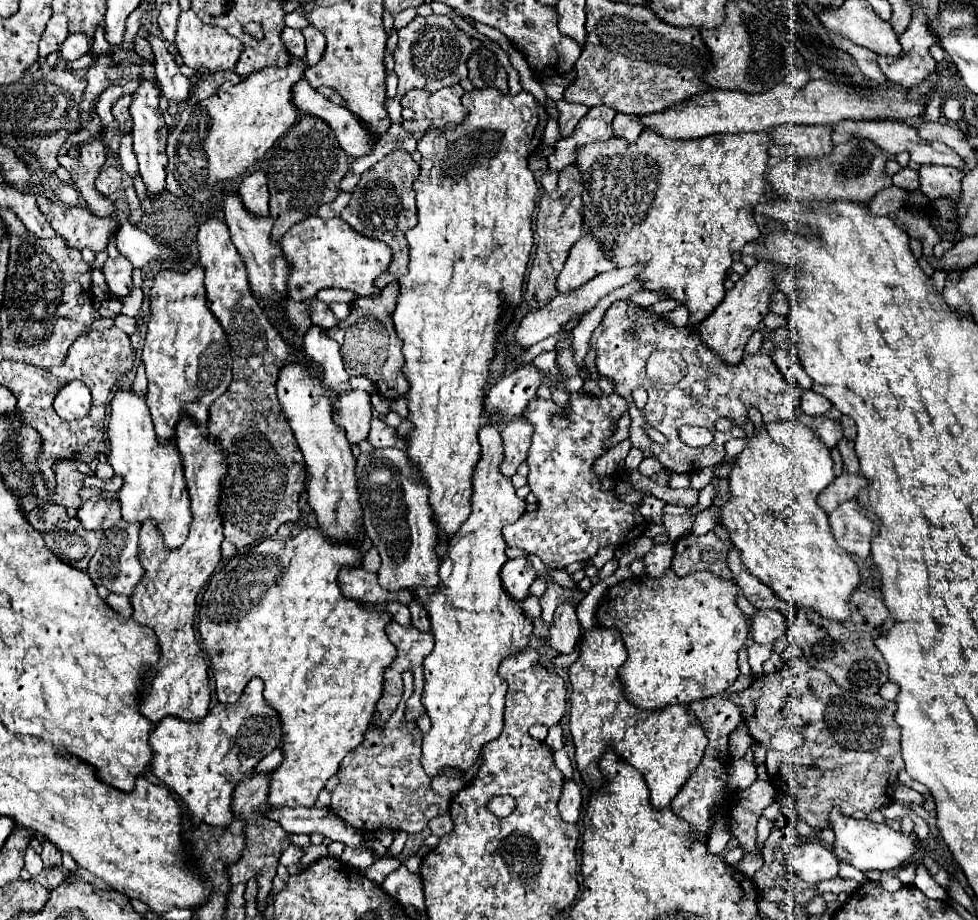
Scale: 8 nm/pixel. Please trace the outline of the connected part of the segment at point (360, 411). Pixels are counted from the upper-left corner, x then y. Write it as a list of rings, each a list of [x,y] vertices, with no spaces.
[[[351,391],[343,395],[335,403],[335,421],[343,427],[345,437],[351,445],[359,445],[369,435],[369,421],[371,421],[371,401],[369,395],[363,391]]]

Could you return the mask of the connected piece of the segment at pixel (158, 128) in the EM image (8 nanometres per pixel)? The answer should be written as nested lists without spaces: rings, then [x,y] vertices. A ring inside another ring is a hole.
[[[139,79],[141,87],[133,93],[133,103],[131,103],[131,117],[133,117],[133,153],[137,157],[139,163],[139,175],[147,187],[147,195],[151,199],[155,199],[157,195],[161,195],[165,191],[165,167],[167,167],[167,153],[165,153],[165,145],[167,145],[167,135],[169,135],[169,127],[163,119],[163,113],[159,109],[159,85]]]

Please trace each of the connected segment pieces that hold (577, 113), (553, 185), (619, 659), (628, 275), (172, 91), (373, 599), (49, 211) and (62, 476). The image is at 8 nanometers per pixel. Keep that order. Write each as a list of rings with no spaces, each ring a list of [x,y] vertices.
[[[561,99],[557,101],[557,109],[559,109],[559,133],[561,137],[571,137],[575,125],[587,113],[587,107],[577,103],[567,103]]]
[[[548,169],[541,178],[541,184],[544,189],[544,193],[549,194],[555,191],[557,188],[559,174],[556,171]]]
[[[595,627],[591,631],[585,631],[579,653],[581,653],[579,661],[575,661],[569,667],[569,681],[571,681],[571,711],[569,711],[571,723],[569,725],[571,725],[573,743],[575,743],[575,761],[585,785],[589,789],[603,787],[605,779],[603,779],[603,773],[599,771],[599,759],[603,757],[607,749],[613,749],[625,763],[629,763],[631,767],[643,773],[643,779],[651,791],[651,799],[649,799],[651,805],[655,809],[669,809],[671,799],[677,795],[679,787],[687,783],[687,779],[691,777],[691,771],[695,771],[703,759],[707,737],[701,725],[697,723],[695,717],[687,713],[685,705],[671,705],[663,711],[641,711],[625,699],[621,681],[619,681],[619,667],[627,659],[627,649],[617,629]]]
[[[643,265],[611,269],[611,271],[605,271],[605,273],[597,275],[597,277],[591,279],[589,283],[585,283],[579,291],[571,291],[571,293],[567,293],[567,295],[557,295],[557,297],[553,297],[545,307],[527,313],[527,315],[521,319],[519,329],[515,331],[515,343],[517,343],[519,347],[527,349],[527,347],[531,347],[531,345],[535,345],[535,343],[539,343],[539,341],[551,337],[551,335],[557,335],[559,329],[561,329],[571,317],[575,317],[575,315],[583,315],[583,313],[591,311],[603,295],[611,293],[611,291],[617,289],[617,287],[623,287],[625,283],[631,283],[631,281],[635,279],[635,275],[637,275],[641,269],[643,269]]]
[[[149,35],[147,41],[151,43],[153,55],[155,55],[155,71],[157,71],[157,79],[161,83],[161,91],[167,99],[175,99],[175,101],[183,101],[189,97],[189,79],[185,75],[181,75],[179,67],[173,61],[173,55],[167,51],[167,45],[155,37]]]
[[[341,567],[339,571],[339,587],[345,597],[367,603],[367,605],[381,605],[389,601],[399,601],[409,605],[413,601],[411,591],[387,591],[377,583],[377,573],[369,573],[363,567]]]
[[[43,195],[37,197],[37,207],[45,215],[45,219],[51,223],[55,233],[67,241],[67,247],[75,247],[79,251],[85,249],[85,247],[89,247],[95,253],[103,251],[107,247],[107,243],[109,243],[111,233],[117,227],[115,219],[97,219],[95,215],[89,213],[87,207],[63,207],[63,203],[55,203],[55,201],[51,201],[51,199],[43,197]]]
[[[59,461],[55,465],[55,475],[57,475],[57,489],[53,495],[47,497],[51,503],[59,503],[65,507],[69,517],[75,517],[77,509],[81,507],[79,491],[83,489],[83,479],[85,475],[77,471],[75,461]]]

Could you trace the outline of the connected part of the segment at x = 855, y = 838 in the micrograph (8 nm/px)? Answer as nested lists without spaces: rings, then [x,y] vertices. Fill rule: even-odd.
[[[837,809],[831,813],[831,829],[835,831],[835,847],[833,853],[839,861],[847,861],[859,871],[893,871],[903,865],[913,863],[913,855],[919,851],[919,839],[915,833],[903,833],[887,827],[885,823],[873,823],[869,819],[857,821],[853,817],[839,815]]]

